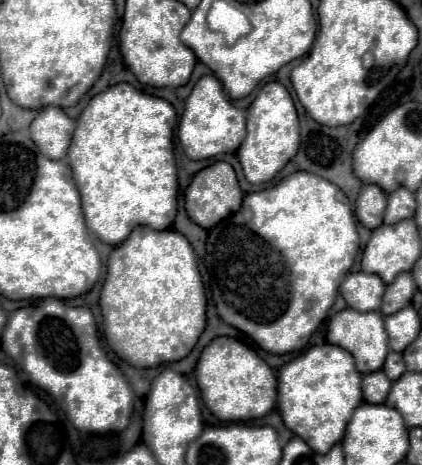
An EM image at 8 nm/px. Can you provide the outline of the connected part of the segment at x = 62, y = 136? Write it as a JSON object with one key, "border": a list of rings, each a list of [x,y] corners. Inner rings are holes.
{"border":[[[57,106],[43,108],[29,126],[35,146],[53,160],[61,160],[67,156],[73,130],[75,122]]]}

